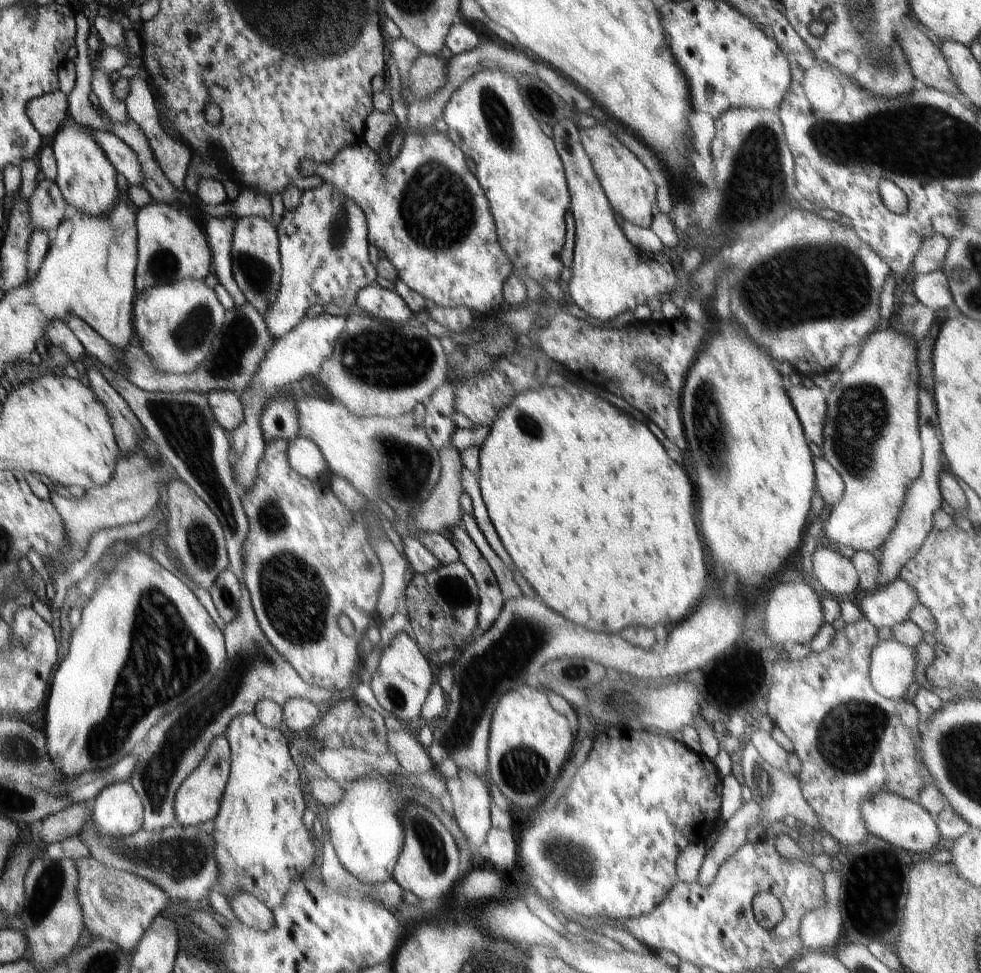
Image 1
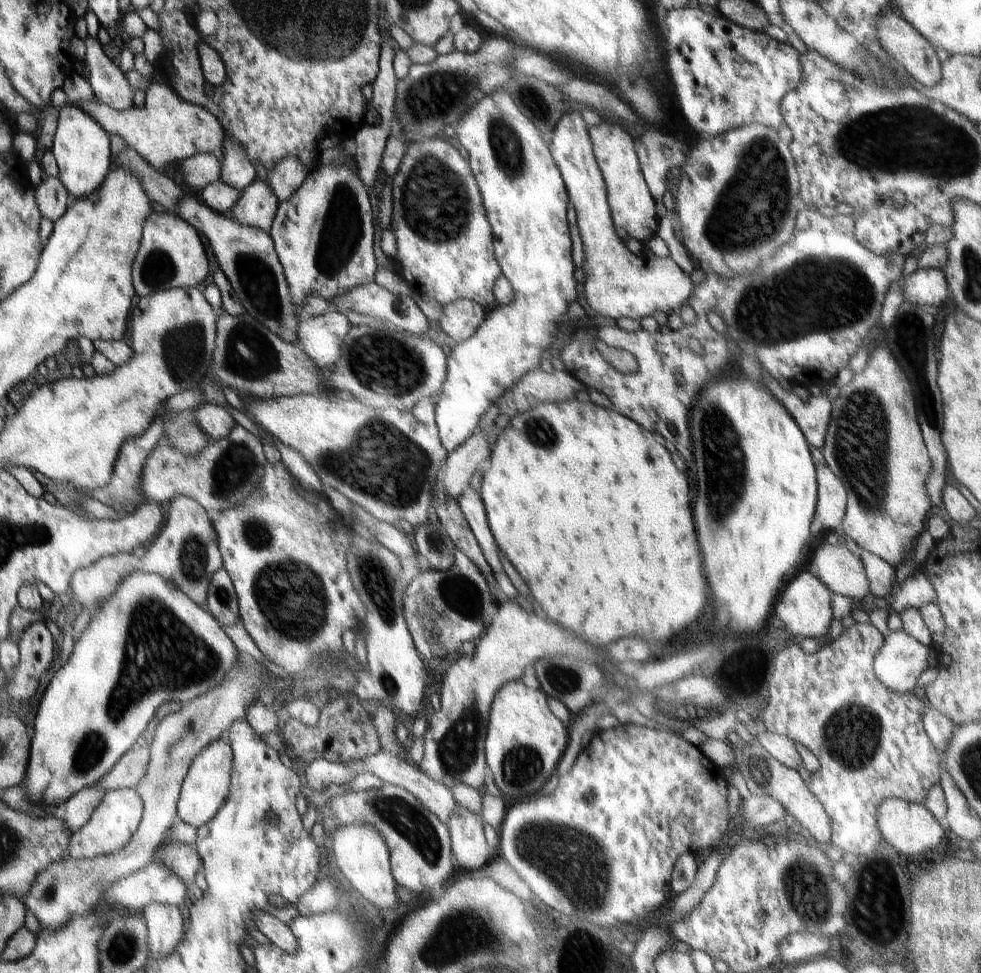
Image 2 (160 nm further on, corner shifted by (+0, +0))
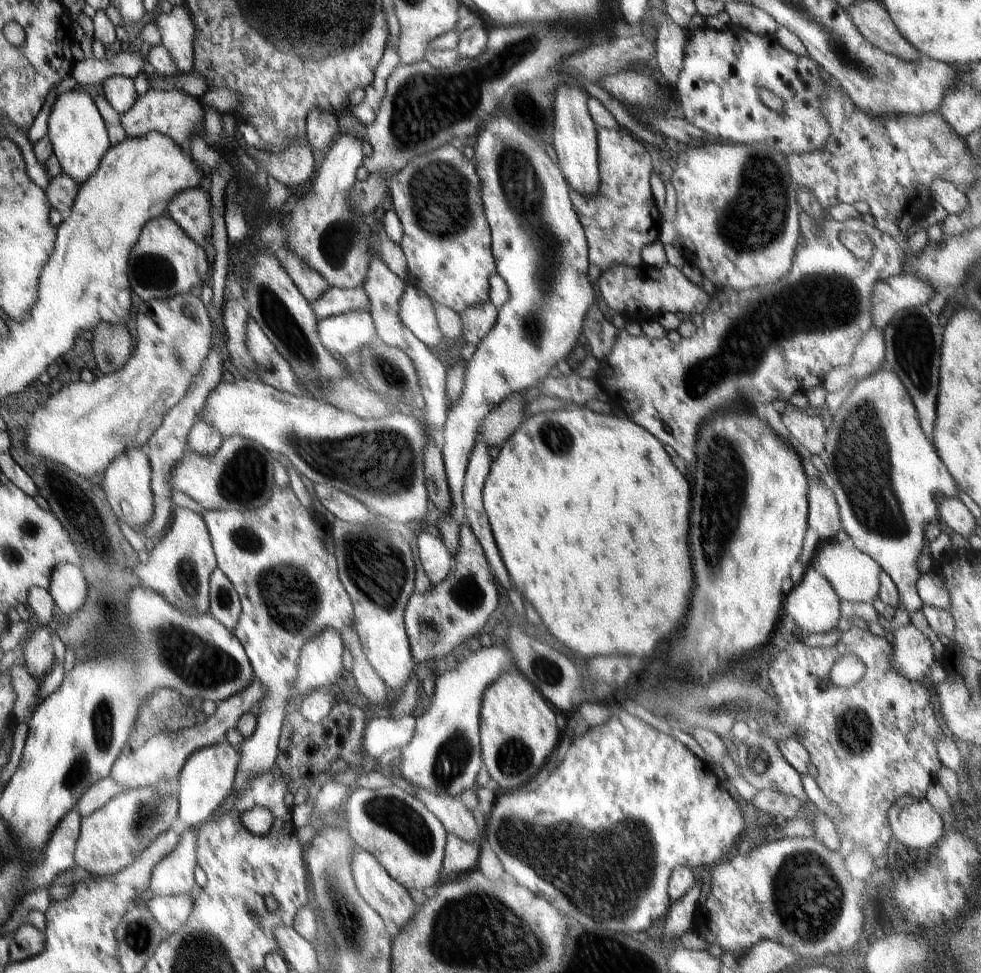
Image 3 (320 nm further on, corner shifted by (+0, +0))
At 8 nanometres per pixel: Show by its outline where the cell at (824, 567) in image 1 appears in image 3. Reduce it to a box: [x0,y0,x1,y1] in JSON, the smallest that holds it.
[814,540,882,603]

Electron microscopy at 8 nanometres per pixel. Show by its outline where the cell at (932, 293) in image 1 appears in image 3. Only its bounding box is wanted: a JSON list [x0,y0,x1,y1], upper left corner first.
[871,273,935,332]

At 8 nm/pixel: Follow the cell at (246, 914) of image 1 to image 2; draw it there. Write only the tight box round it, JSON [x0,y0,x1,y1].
[252,910,298,954]

